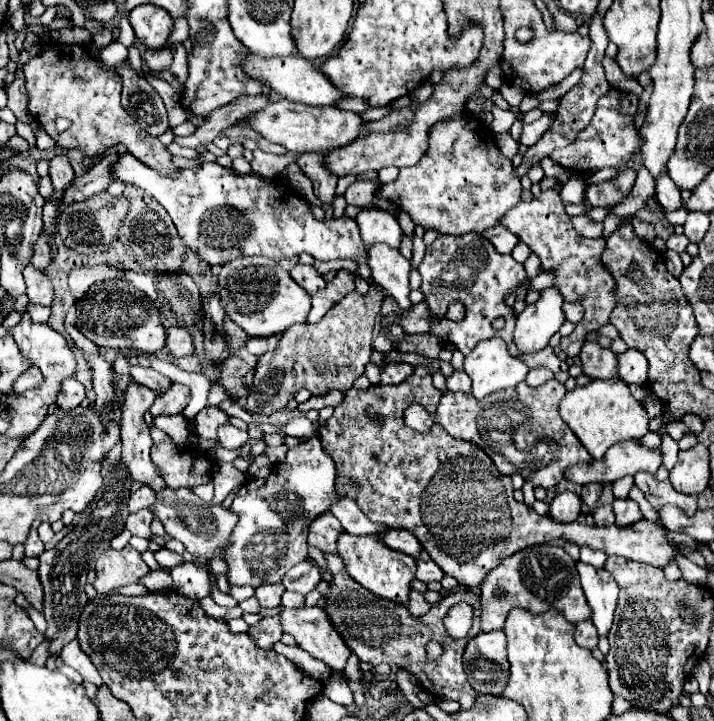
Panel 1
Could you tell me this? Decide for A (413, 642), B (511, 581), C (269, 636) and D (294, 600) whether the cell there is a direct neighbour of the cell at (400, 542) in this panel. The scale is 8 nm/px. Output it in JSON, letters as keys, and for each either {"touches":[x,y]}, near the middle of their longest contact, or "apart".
{"A":"apart","B":"apart","C":"apart","D":"apart"}

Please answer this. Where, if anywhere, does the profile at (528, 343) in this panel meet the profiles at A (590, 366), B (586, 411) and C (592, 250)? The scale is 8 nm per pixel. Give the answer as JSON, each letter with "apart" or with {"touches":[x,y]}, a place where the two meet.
{"A":"apart","B":"apart","C":{"touches":[559,292]}}

